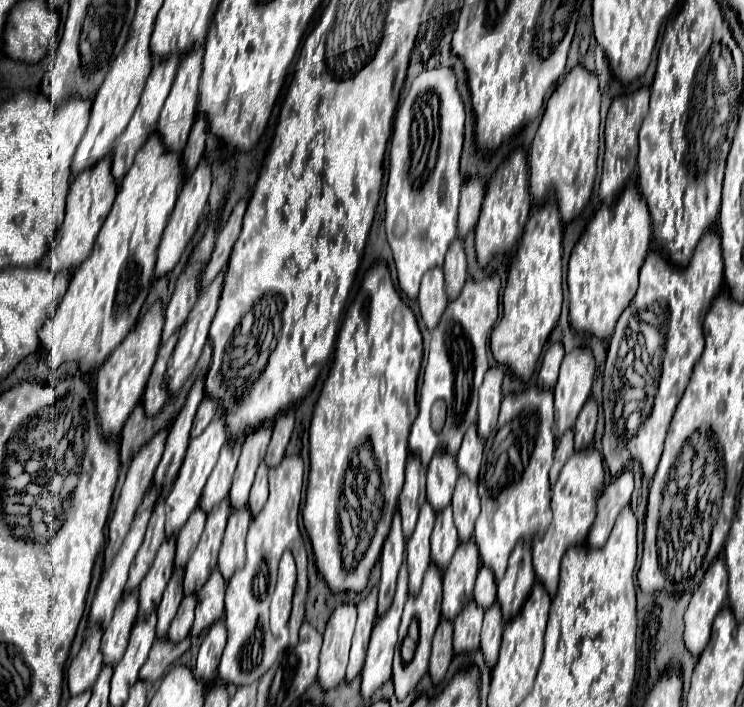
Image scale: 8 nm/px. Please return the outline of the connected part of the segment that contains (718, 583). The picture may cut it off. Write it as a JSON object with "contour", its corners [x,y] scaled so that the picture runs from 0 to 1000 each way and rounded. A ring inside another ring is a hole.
{"contour":[[[964,789],[948,809],[945,823],[934,832],[921,866],[921,914],[940,928],[953,908],[956,883],[977,849],[977,806],[972,789]]]}

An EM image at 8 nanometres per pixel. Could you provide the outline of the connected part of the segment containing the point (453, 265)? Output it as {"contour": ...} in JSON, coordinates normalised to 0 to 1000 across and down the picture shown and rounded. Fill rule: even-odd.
{"contour":[[[612,337],[606,342],[601,362],[598,362],[595,385],[598,385],[601,419],[603,419],[603,424],[609,424],[609,421],[614,421],[614,416],[620,416],[620,407],[628,393],[628,368],[625,368],[625,354],[622,354],[620,337]]]}

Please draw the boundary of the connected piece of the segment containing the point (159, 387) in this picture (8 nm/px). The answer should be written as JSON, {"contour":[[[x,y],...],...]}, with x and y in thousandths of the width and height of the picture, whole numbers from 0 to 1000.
{"contour":[[[238,470],[230,475],[227,484],[216,487],[216,495],[211,501],[211,509],[208,509],[208,518],[203,523],[203,532],[200,532],[200,540],[195,546],[195,554],[192,554],[192,577],[195,577],[195,586],[198,588],[206,588],[216,580],[219,569],[224,566],[224,552],[219,546],[222,540],[222,515],[233,498],[233,489],[238,484]]]}

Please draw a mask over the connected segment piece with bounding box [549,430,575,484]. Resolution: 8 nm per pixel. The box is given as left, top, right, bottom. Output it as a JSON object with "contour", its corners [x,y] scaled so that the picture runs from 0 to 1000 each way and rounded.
{"contour":[[[762,608],[762,611],[751,620],[749,634],[746,634],[746,653],[743,653],[743,659],[741,659],[741,670],[738,670],[741,685],[749,679],[751,665],[757,662],[757,656],[762,653],[762,648],[765,648],[770,639],[773,639],[773,636],[770,636],[770,608]]]}

